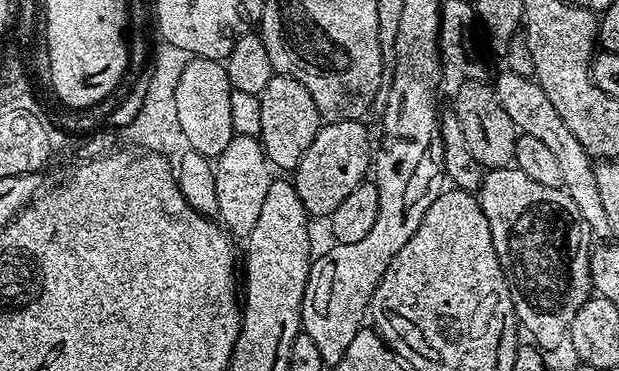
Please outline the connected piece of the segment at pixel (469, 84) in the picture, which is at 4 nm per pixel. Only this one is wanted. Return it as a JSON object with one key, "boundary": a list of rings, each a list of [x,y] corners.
{"boundary":[[[463,79],[459,84],[461,85],[455,91],[451,111],[461,124],[470,155],[483,169],[508,168],[513,162],[519,134],[511,117],[499,103],[496,90],[485,81]]]}

